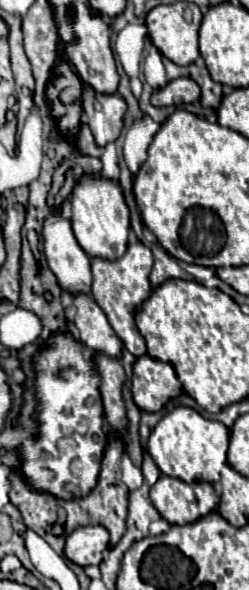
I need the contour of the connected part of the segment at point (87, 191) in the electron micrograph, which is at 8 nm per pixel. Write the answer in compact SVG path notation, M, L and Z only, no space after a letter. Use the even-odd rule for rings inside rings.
M84 176L76 184L70 202L72 202L72 230L82 250L90 258L98 256L104 260L118 260L118 256L126 252L130 232L130 212L124 202L120 186L112 180Z

